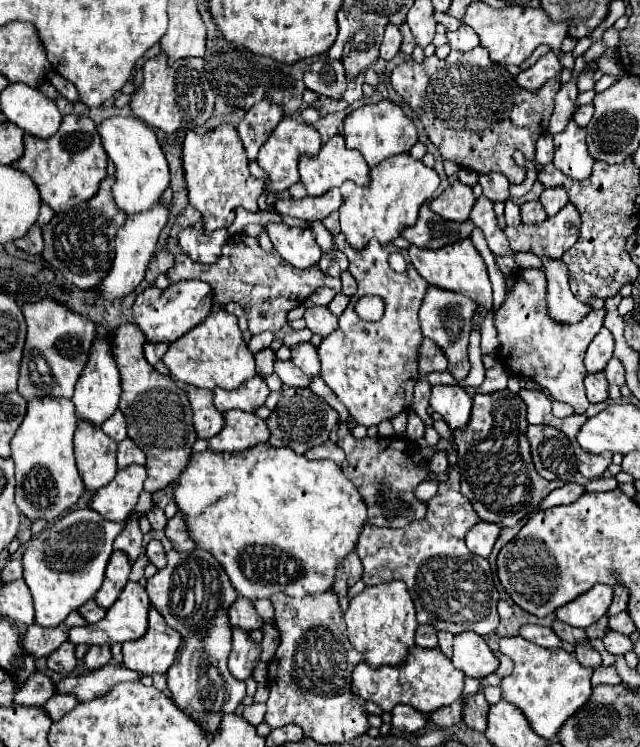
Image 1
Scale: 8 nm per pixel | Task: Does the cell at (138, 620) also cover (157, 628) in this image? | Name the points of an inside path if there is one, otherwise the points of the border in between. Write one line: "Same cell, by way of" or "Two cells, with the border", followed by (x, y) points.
Two cells, with the border (122, 645), (129, 641), (139, 640), (140, 638), (142, 638), (142, 636), (144, 636), (148, 629), (149, 611), (151, 607)

